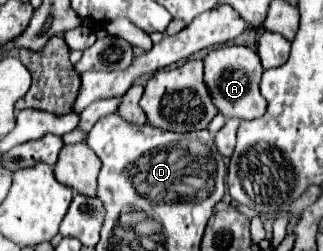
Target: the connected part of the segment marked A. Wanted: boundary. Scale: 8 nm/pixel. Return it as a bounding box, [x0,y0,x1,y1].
[204,46,266,120]

